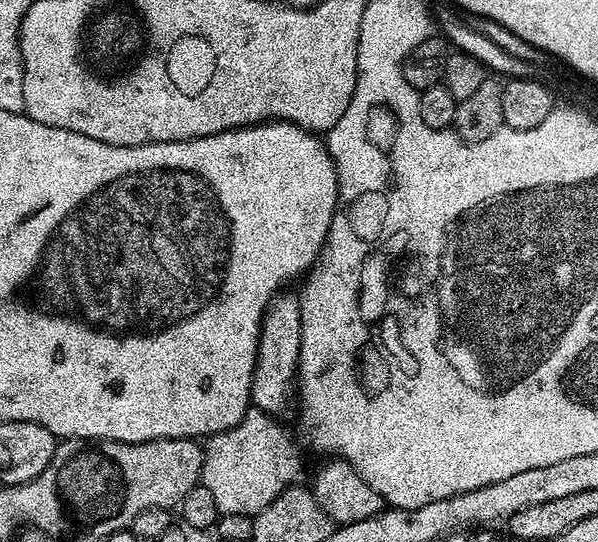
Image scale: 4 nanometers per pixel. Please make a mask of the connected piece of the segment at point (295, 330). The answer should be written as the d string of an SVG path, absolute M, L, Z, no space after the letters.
M281 291L272 298L272 301L268 305L268 309L264 312L264 318L260 324L260 346L256 352L256 371L254 373L254 379L252 380L252 399L255 406L262 411L270 415L280 415L280 412L287 407L288 404L293 404L294 398L298 393L298 374L300 372L300 348L302 347L302 319L300 318L300 298L295 292L288 293L289 291Z

